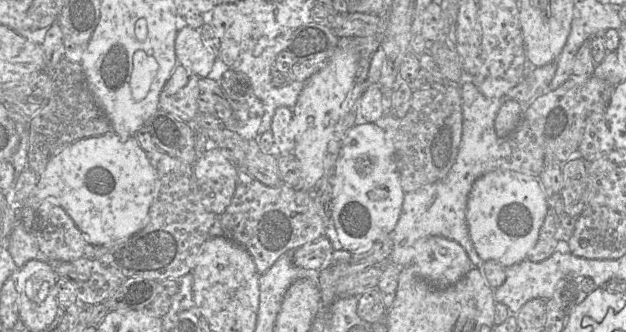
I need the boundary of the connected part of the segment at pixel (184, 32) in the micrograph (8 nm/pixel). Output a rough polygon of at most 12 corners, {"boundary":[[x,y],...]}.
{"boundary":[[182,23],[177,64],[206,78],[217,59],[200,30]]}

